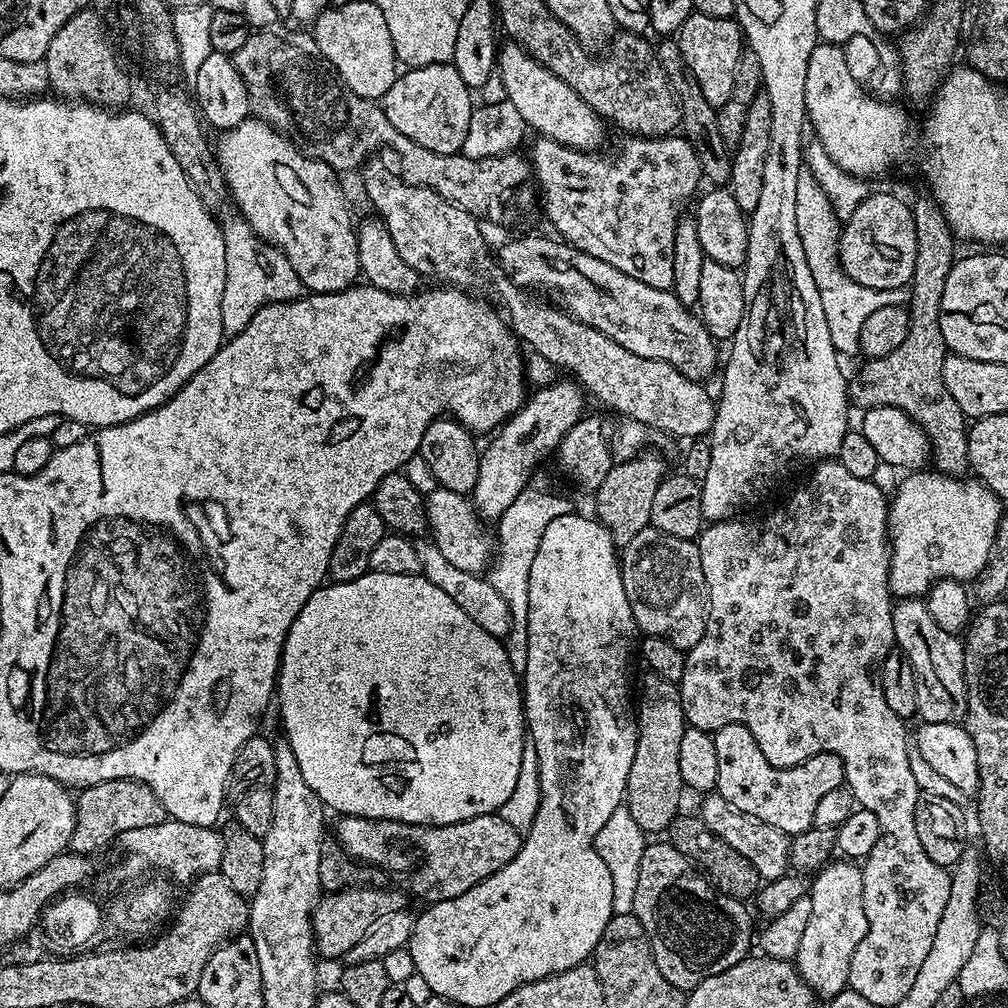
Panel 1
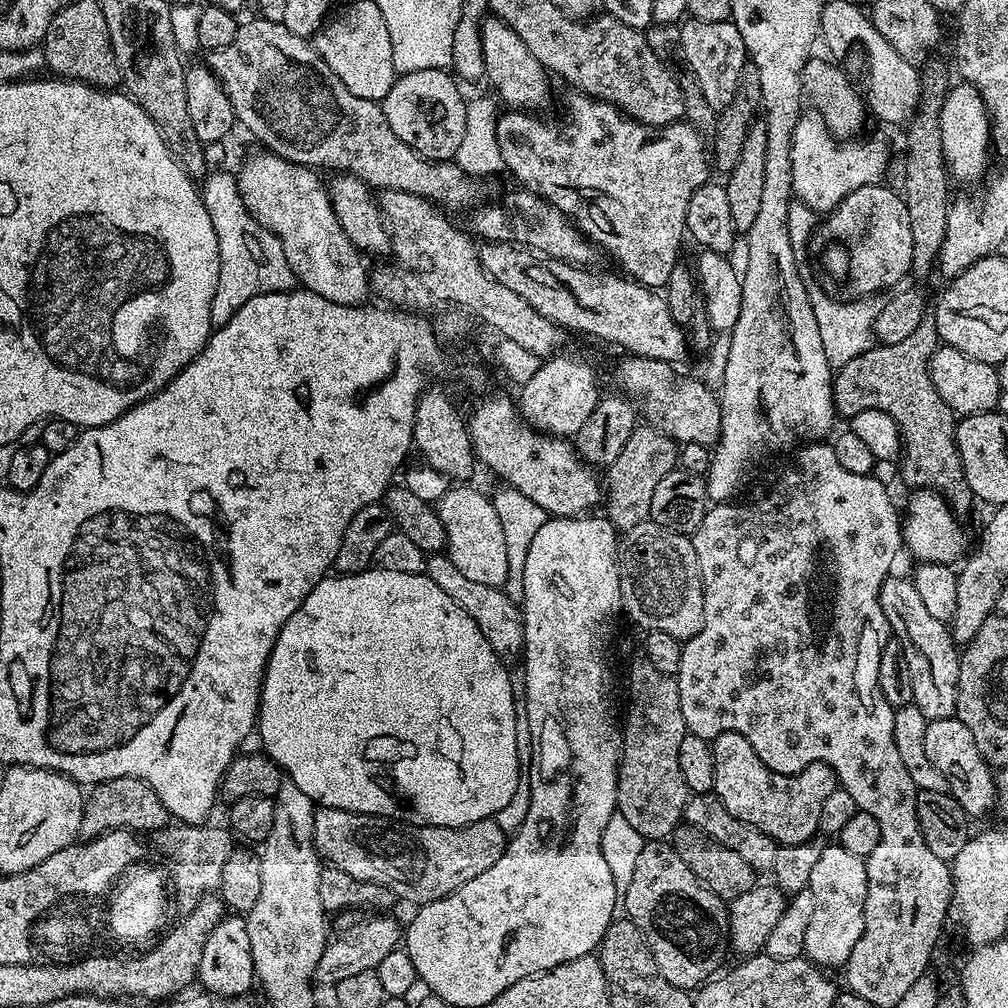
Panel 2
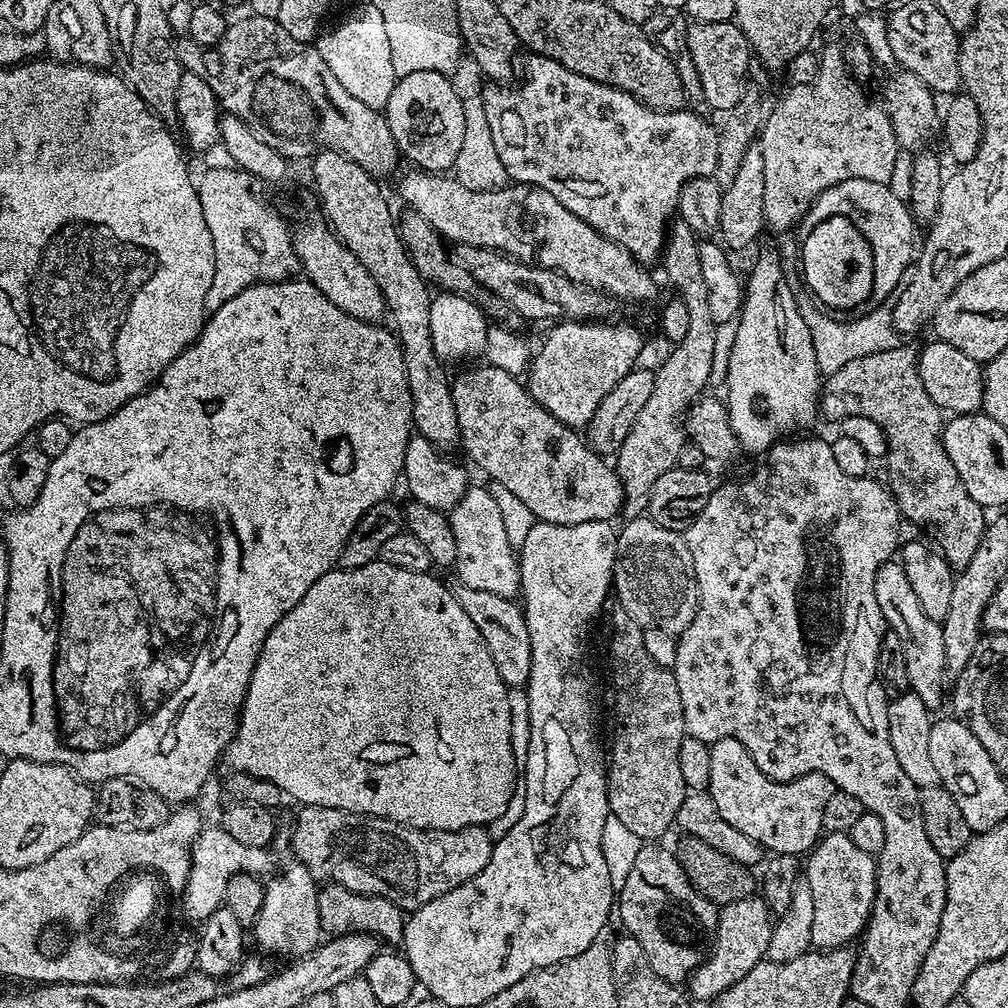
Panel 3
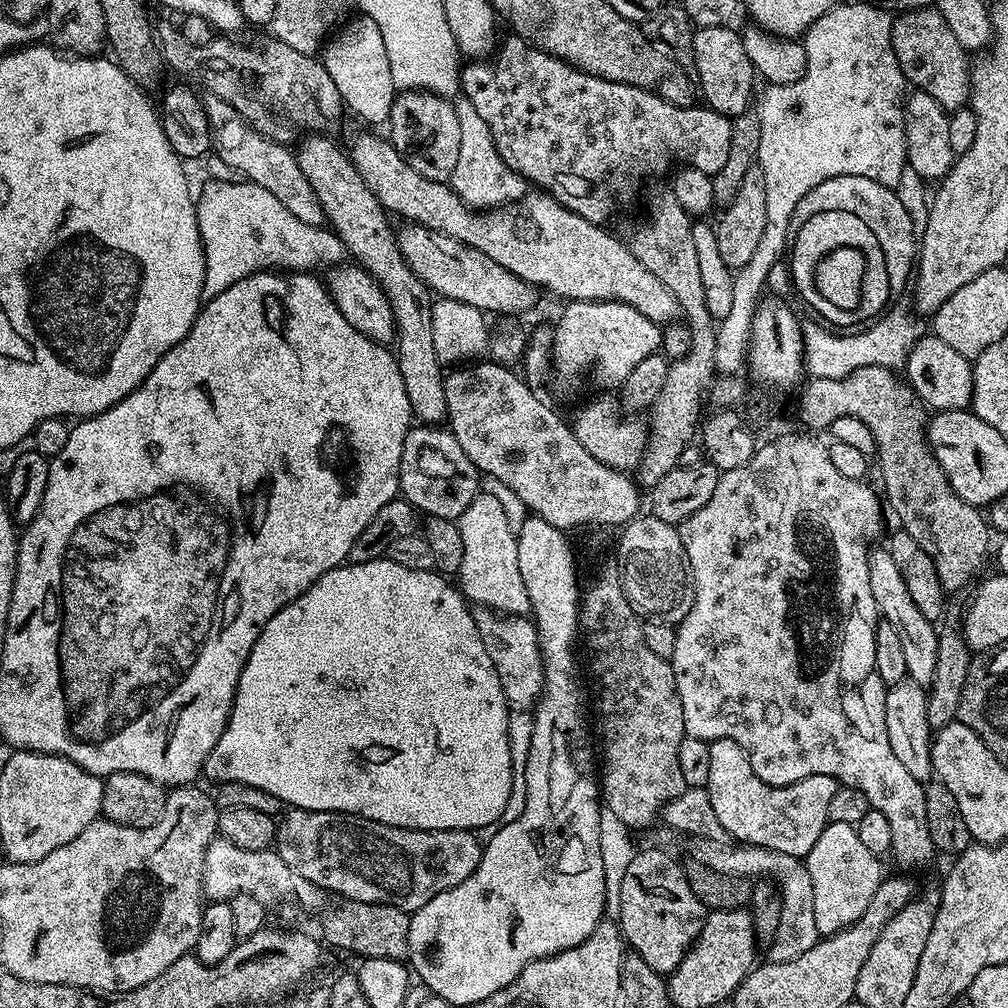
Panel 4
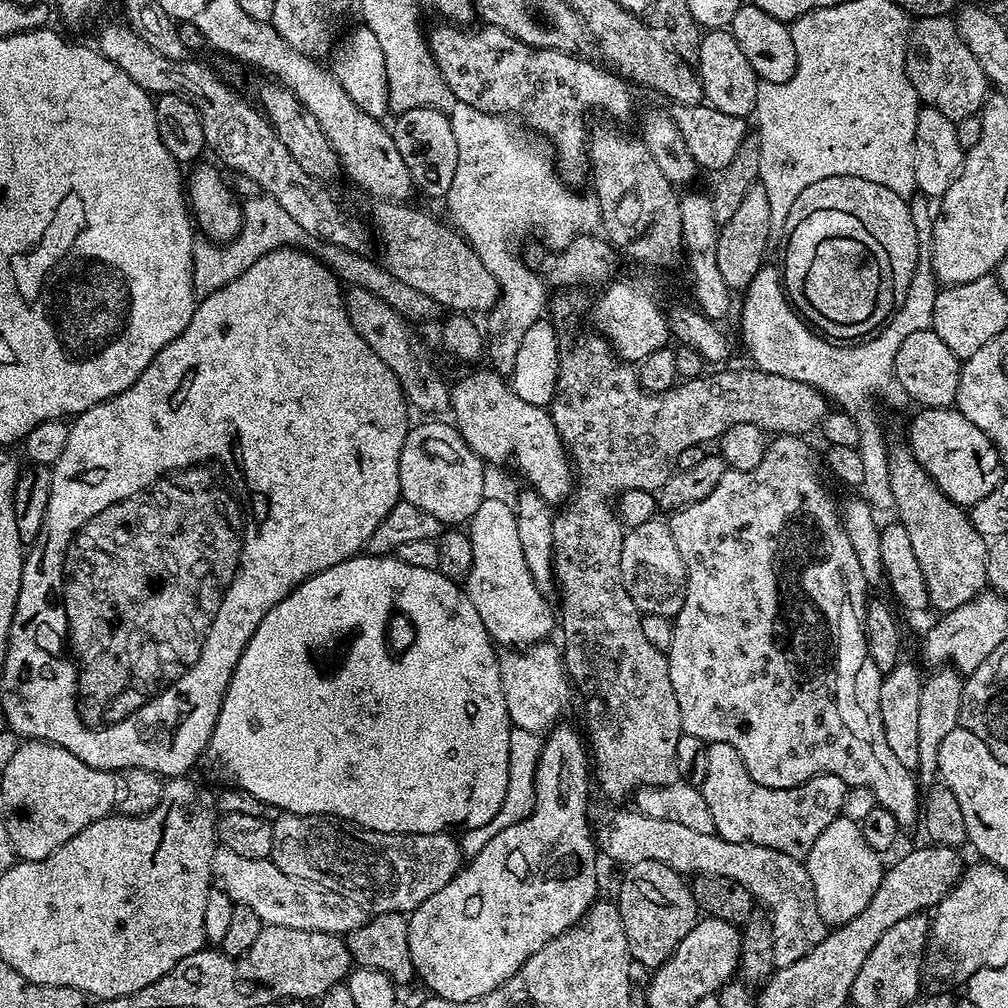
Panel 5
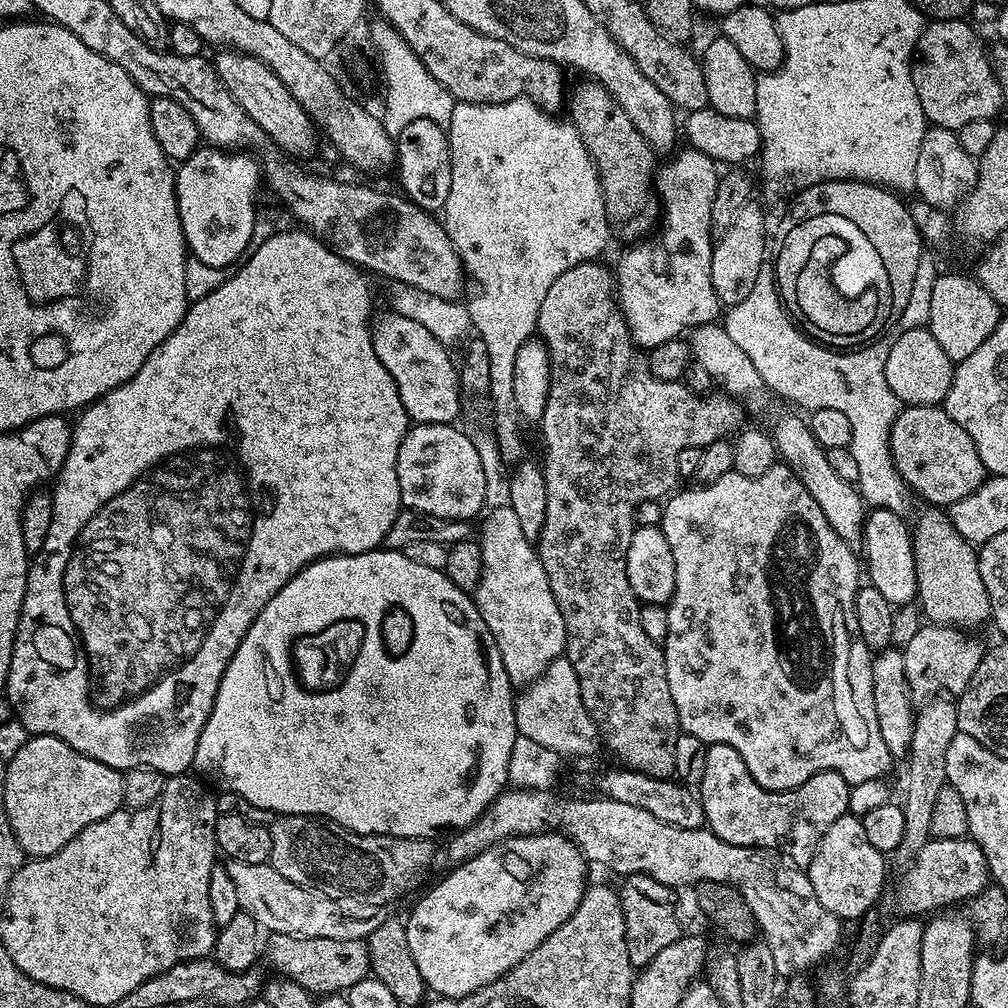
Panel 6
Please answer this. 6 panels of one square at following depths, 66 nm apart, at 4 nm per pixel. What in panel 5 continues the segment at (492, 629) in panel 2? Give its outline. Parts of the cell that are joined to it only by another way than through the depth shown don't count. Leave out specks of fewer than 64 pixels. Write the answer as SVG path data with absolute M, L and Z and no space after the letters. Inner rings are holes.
M541 642L529 644L523 650L501 651L498 659L506 710L513 728L544 734L557 727L562 720L560 715L568 708L570 689L570 677L564 669L561 649L557 645L555 648L552 642Z

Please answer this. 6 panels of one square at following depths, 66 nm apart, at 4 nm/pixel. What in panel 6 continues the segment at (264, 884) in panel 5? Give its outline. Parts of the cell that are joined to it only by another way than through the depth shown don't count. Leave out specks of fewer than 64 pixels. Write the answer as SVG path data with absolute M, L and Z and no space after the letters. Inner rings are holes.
M228 860L226 867L238 894L240 911L250 914L254 922L268 934L277 936L297 936L298 938L338 938L339 940L355 940L364 938L374 931L377 921L348 920L344 924L343 903L337 902L323 892L317 892L302 884L290 882L290 878L282 878L272 865L251 864Z

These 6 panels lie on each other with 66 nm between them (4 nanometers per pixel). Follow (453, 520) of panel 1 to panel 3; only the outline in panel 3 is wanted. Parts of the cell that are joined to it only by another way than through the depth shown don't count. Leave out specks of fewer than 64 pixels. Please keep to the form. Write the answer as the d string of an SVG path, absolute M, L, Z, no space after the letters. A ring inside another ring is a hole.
M469 487L468 493L452 508L450 519L458 541L454 572L460 575L459 583L470 590L482 590L512 600L520 592L520 565L510 538L506 538L502 510L498 510L498 502L494 502L491 491L487 487Z

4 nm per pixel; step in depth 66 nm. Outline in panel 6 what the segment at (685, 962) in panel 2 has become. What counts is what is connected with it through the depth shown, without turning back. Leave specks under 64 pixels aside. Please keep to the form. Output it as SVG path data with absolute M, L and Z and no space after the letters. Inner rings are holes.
M646 874L623 877L618 891L622 902L622 914L626 918L626 946L630 962L634 966L649 964L654 954L666 950L670 942L680 939L682 929L676 917L676 900L673 889Z

